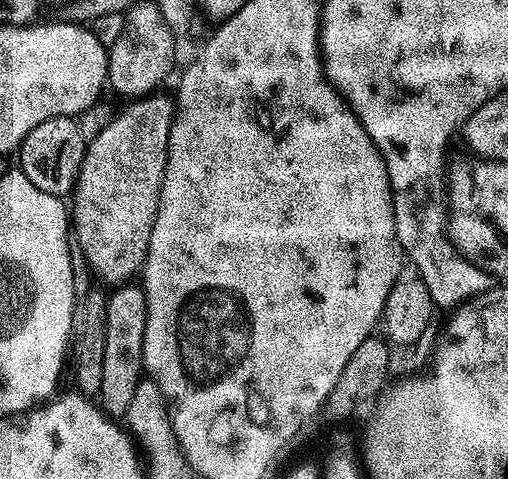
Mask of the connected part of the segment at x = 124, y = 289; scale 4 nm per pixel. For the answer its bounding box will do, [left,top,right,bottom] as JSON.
[99,284,147,419]

